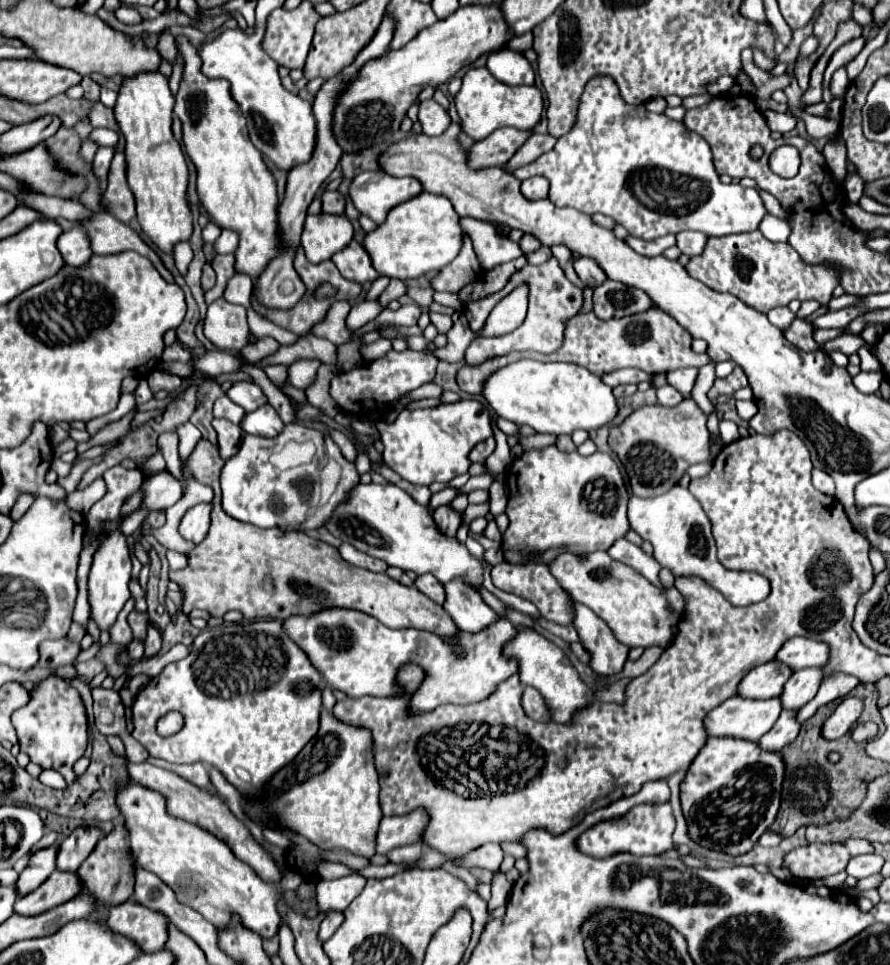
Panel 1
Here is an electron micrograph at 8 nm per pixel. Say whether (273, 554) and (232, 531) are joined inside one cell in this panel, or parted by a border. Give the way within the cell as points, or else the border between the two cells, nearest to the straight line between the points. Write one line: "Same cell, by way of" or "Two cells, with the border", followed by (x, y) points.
Same cell, by way of (253, 542)

